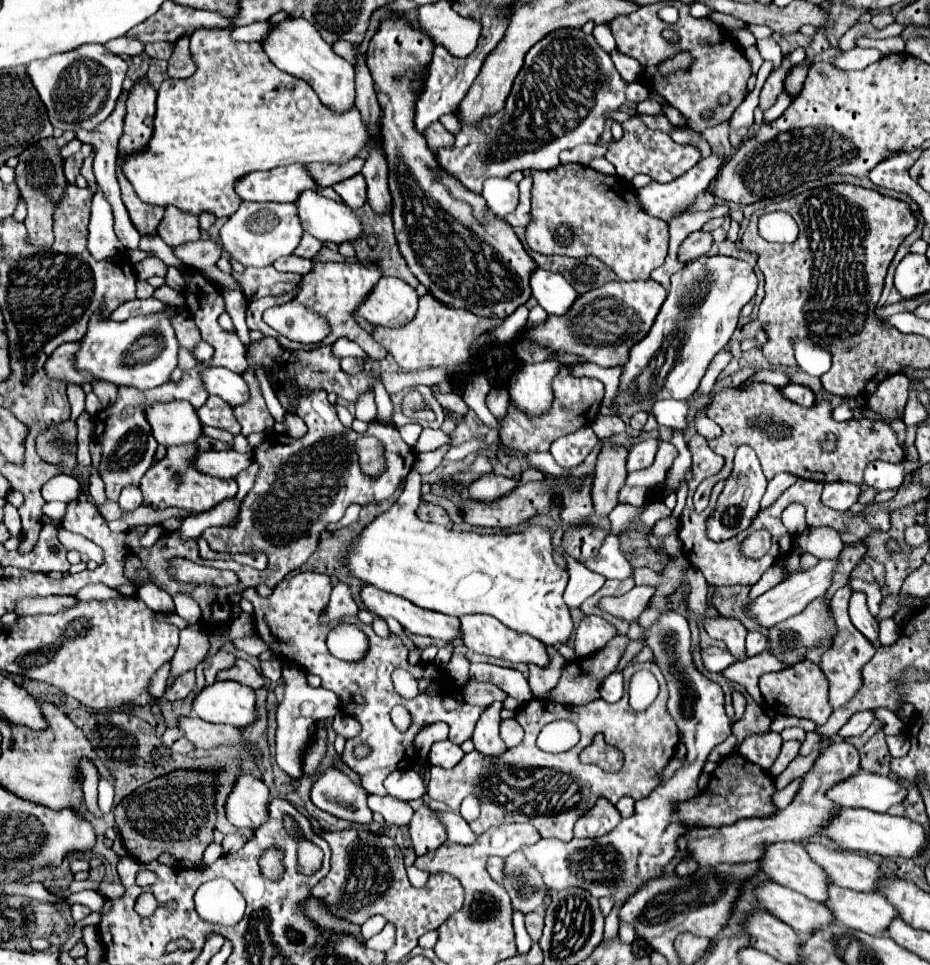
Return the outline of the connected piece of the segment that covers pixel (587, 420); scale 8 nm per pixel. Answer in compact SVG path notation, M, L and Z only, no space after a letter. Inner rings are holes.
M561 366L553 378L553 404L551 404L549 412L545 412L541 416L529 416L523 410L519 410L513 404L513 400L509 400L507 414L503 418L497 418L499 420L499 436L509 450L515 450L521 454L547 452L553 440L567 436L567 434L573 434L581 426L593 424L593 420L599 414L603 394L605 394L605 388L599 380L585 378L585 376L583 378L571 376L569 366Z

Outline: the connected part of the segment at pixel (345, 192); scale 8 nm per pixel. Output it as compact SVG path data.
M361 174L353 176L351 180L345 180L345 182L339 182L339 184L333 186L333 190L341 196L341 200L353 210L361 208L367 202L367 190L365 188L367 186L365 186L365 180L363 180Z

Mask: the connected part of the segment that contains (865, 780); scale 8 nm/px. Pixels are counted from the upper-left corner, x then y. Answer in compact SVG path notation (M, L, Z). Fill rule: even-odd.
M855 774L851 776L851 780L843 782L843 784L835 784L835 788L831 788L831 792L827 792L831 796L833 802L839 802L843 808L867 808L873 812L887 812L889 806L893 804L901 804L907 798L907 788L889 776L881 776L881 774Z

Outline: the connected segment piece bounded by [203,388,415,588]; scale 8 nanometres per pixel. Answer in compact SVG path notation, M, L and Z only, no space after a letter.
M281 388L277 398L287 412L295 412L303 418L309 432L301 440L291 440L283 434L269 434L253 450L253 460L259 464L259 476L253 490L245 496L239 524L235 528L221 526L207 528L203 532L205 540L215 552L271 554L269 568L261 572L261 582L271 588L275 588L289 572L309 560L319 544L319 532L323 532L327 524L339 522L351 504L387 500L415 462L411 448L403 442L393 426L371 422L369 434L383 442L389 470L385 470L379 478L363 476L357 454L353 452L353 444L359 434L341 424L335 408L327 400L325 390L313 390L297 400L289 400L285 388Z

